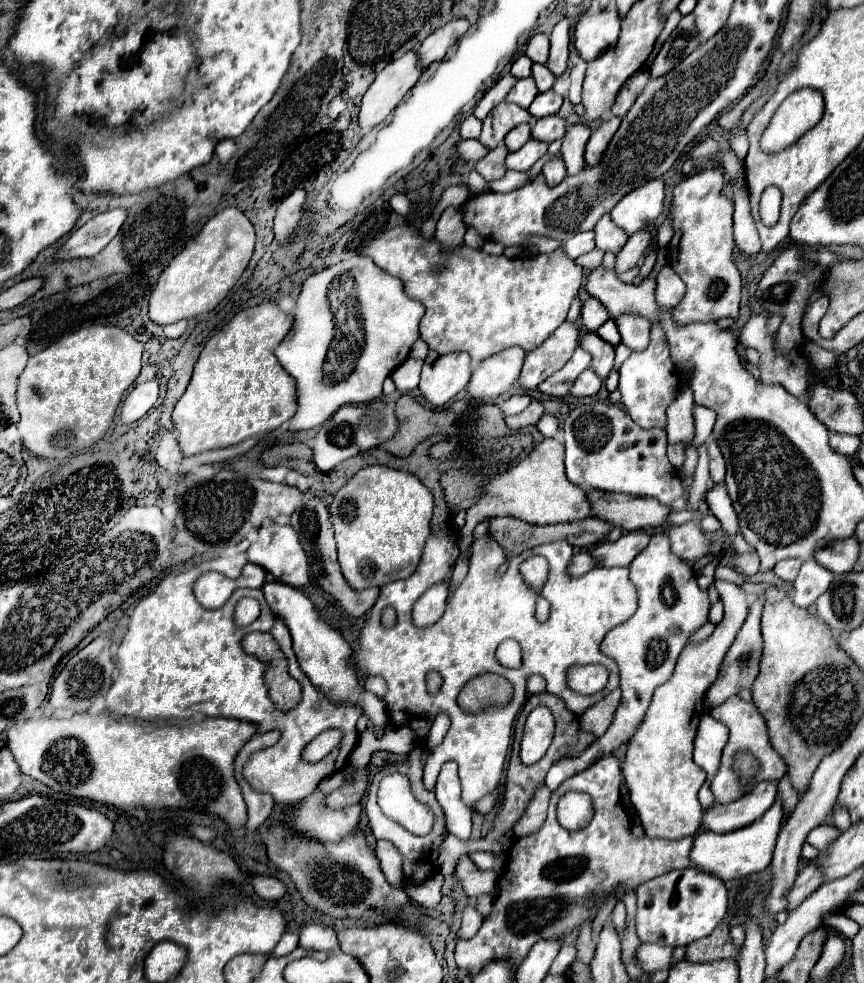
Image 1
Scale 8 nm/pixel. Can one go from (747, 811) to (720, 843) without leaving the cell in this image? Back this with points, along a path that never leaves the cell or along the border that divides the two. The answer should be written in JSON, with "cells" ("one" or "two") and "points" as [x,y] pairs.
{"cells":"two","points":[[709,831],[727,833],[744,828],[759,820],[771,808],[777,798]]}

